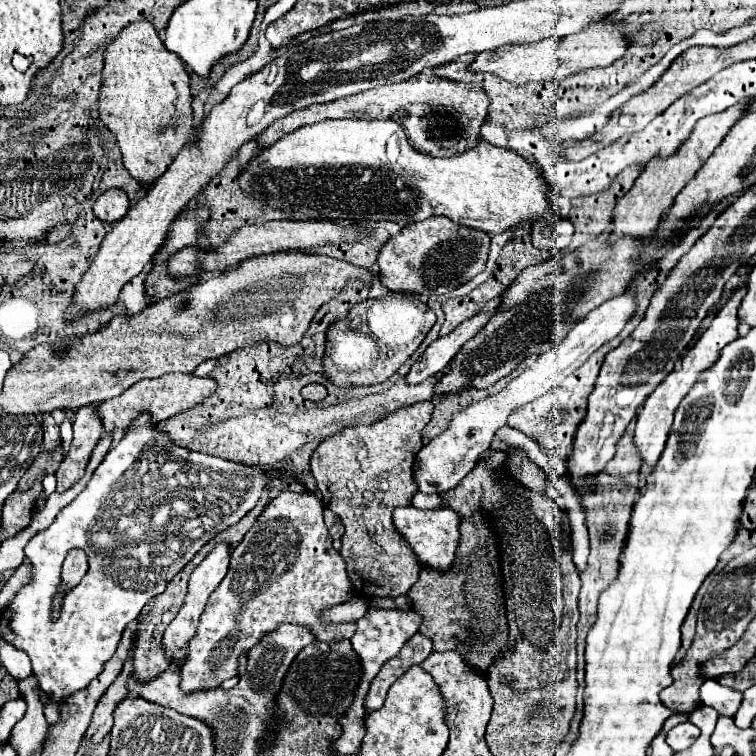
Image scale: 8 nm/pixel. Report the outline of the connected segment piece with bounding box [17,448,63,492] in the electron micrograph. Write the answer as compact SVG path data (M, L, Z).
M59 448L57 452L53 452L53 454L41 452L41 454L33 460L33 466L31 466L31 468L25 472L25 476L21 478L17 492L27 492L27 490L31 488L31 484L33 484L37 478L41 478L43 474L53 474L53 472L59 468L61 460L63 460L61 448Z

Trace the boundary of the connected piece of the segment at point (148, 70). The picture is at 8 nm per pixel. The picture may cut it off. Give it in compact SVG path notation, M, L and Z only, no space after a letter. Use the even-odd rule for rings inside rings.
M151 22L129 24L107 46L99 114L115 134L129 174L145 188L153 186L173 158L195 140L197 124L191 110L189 74L177 54L169 52L153 30Z

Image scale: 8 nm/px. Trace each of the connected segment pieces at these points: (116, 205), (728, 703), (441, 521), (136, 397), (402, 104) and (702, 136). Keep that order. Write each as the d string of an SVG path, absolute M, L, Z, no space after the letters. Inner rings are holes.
M111 188L105 194L101 194L97 198L97 202L93 204L93 214L101 220L101 222L117 222L121 220L125 214L129 212L129 198L123 190L119 188Z
M705 680L705 686L701 686L701 704L715 708L723 716L733 718L741 704L741 698L743 698L741 692L721 686L715 680Z
M405 506L405 508L395 508L393 512L393 522L397 530L411 544L411 548L419 556L419 562L423 566L431 566L437 570L449 570L455 560L455 552L459 544L459 520L461 518L449 508L417 510L413 506Z
M165 374L161 378L141 380L141 382L135 382L121 396L101 402L97 406L97 416L101 418L105 434L113 434L115 430L125 430L125 426L129 426L129 422L133 422L133 418L137 418L137 414L141 414L141 410L145 410L153 418L153 424L159 424L167 418L173 418L173 416L189 410L203 398L211 396L215 392L215 386L217 384L211 378L195 378L191 374Z
M421 72L405 82L365 90L361 94L353 94L337 102L313 104L313 106L307 106L305 110L295 110L293 114L273 122L273 126L269 126L265 134L259 134L255 142L257 142L257 148L263 150L275 144L285 134L301 126L321 122L321 120L333 120L333 118L361 118L361 120L383 118L387 120L391 118L405 128L409 144L415 150L431 154L431 156L451 156L457 152L465 152L471 146L477 146L479 128L487 118L487 106L489 106L489 100L481 88L471 88L463 82L445 80L431 72Z
M735 104L729 110L713 116L705 116L697 122L691 138L679 148L679 152L669 160L651 160L641 176L635 180L633 188L617 202L613 210L613 230L609 242L617 242L621 234L629 234L633 238L649 238L649 234L655 232L657 224L665 216L665 210L673 204L675 196L695 178L697 170L705 164L705 160L713 154L713 150L721 144L721 138L735 126L735 122L745 114L745 104Z

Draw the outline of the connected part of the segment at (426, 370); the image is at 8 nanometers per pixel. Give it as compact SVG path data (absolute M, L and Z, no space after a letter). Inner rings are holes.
M489 308L489 310L481 310L479 314L475 314L473 318L465 320L463 324L459 324L449 336L445 338L439 338L435 340L421 356L419 360L411 366L409 374L405 376L405 382L415 386L415 384L421 384L423 380L431 378L431 376L437 376L449 362L451 358L457 354L457 350L461 350L461 346L473 338L473 334L477 334L477 330L481 326L485 326L485 322L491 318L491 314L495 312L497 308Z

